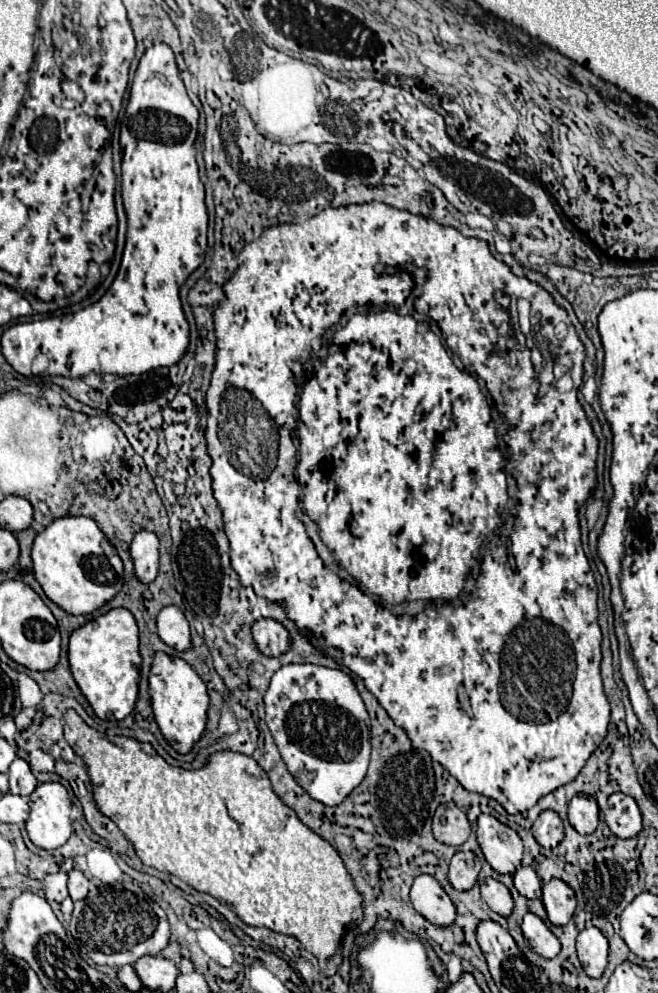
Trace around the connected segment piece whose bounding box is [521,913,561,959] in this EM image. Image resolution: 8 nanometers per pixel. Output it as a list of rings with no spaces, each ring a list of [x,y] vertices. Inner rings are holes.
[[[527,913],[521,927],[523,927],[523,935],[525,935],[529,947],[535,953],[539,953],[541,957],[547,957],[547,959],[553,959],[559,955],[559,951],[561,951],[559,939],[549,931],[549,927],[535,913]]]

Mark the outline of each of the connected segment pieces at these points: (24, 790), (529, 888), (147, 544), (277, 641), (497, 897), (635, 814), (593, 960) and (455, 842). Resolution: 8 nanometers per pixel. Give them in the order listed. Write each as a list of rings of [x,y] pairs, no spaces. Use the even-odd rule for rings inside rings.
[[[17,757],[11,767],[9,767],[9,785],[11,785],[11,793],[21,795],[21,797],[29,797],[37,785],[35,775],[29,769],[29,763],[21,757]]]
[[[519,867],[513,875],[515,879],[515,887],[517,891],[527,897],[527,899],[535,899],[541,897],[541,879],[537,877],[533,867]]]
[[[139,531],[131,543],[131,559],[135,563],[135,575],[141,583],[151,583],[159,569],[159,539],[155,533]]]
[[[261,619],[253,625],[253,637],[257,647],[267,657],[279,657],[291,649],[289,631],[275,619]]]
[[[487,877],[483,883],[481,883],[481,897],[483,901],[499,915],[503,917],[509,917],[511,911],[513,911],[513,897],[509,893],[509,889],[495,881],[493,877]]]
[[[613,793],[605,811],[605,823],[621,839],[635,837],[641,831],[641,811],[635,799],[625,793]]]
[[[587,927],[577,937],[577,955],[589,977],[601,977],[607,967],[607,937],[597,927]]]
[[[455,803],[439,805],[433,815],[433,835],[439,843],[459,847],[467,841],[469,833],[471,825],[467,821],[467,815]]]

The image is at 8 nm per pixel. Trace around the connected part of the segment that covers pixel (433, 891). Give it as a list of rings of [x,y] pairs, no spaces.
[[[419,875],[411,887],[411,903],[417,913],[437,927],[449,927],[455,921],[455,905],[431,875]]]

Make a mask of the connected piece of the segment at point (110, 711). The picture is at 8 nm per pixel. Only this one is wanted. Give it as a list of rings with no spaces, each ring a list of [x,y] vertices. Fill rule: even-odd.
[[[111,609],[95,621],[75,629],[69,639],[69,665],[81,693],[101,719],[125,719],[139,697],[139,629],[135,617],[127,609]]]

